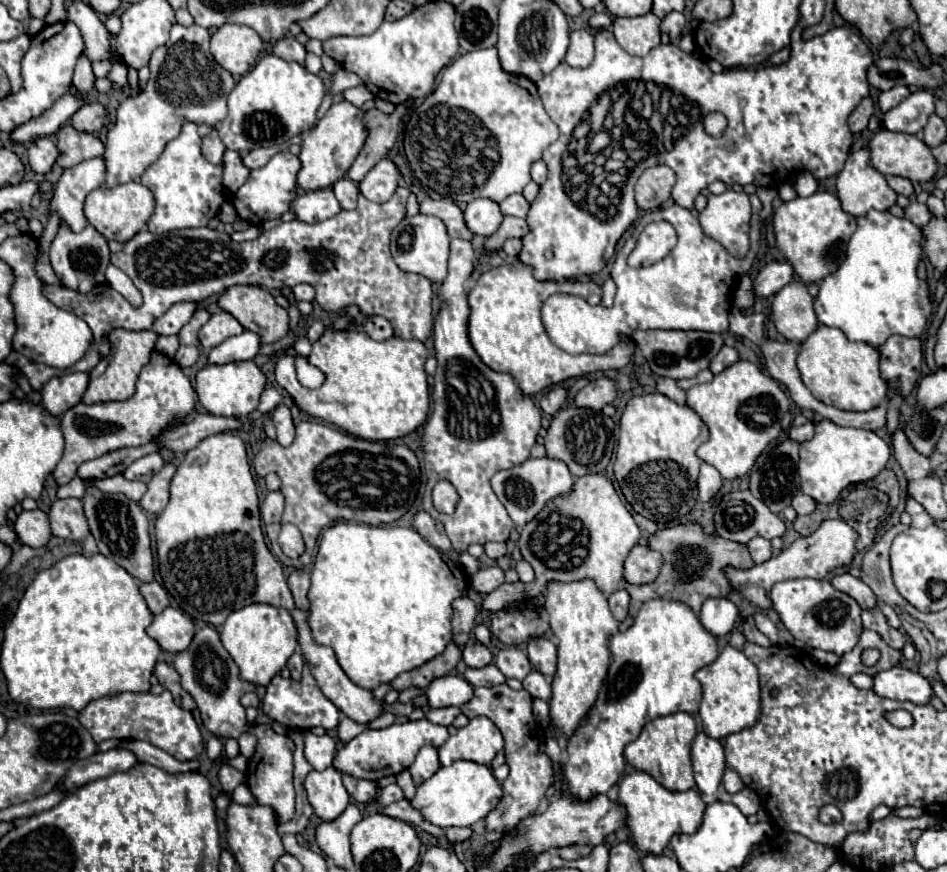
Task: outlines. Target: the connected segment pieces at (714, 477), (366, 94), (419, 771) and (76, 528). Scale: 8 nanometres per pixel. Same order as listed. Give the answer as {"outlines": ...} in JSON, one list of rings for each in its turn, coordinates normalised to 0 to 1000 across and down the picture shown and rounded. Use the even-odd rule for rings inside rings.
{"outlines":[[[[741,531],[739,533],[739,545],[737,545],[737,572],[739,575],[750,575],[762,558],[762,547],[756,536]]],[[[380,97],[380,100],[372,100],[372,102],[365,102],[365,104],[361,107],[361,111],[363,111],[367,118],[376,120],[376,123],[382,123],[389,114],[395,114],[395,109],[393,109],[384,97]]],[[[446,857],[439,866],[439,873],[435,875],[435,880],[431,882],[437,898],[444,900],[450,893],[454,893],[460,884],[465,882],[465,873],[463,873],[463,861],[458,857]]],[[[61,572],[51,584],[53,607],[57,614],[76,620],[89,620],[93,614],[93,600],[89,593],[84,572]]]]}

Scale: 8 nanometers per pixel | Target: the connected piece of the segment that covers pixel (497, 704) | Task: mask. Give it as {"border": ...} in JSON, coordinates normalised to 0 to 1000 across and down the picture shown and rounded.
{"border":[[[534,783],[524,788],[503,788],[501,799],[494,806],[490,806],[486,813],[494,825],[501,825],[505,820],[515,822],[532,845],[532,861],[534,861],[534,875],[539,880],[539,889],[530,898],[532,905],[530,919],[513,937],[513,953],[522,958],[539,955],[541,951],[545,951],[545,946],[551,939],[560,937],[566,930],[568,919],[574,914],[574,907],[581,903],[585,893],[583,873],[579,870],[579,866],[568,864],[568,854],[570,854],[568,850],[572,850],[572,838],[562,822],[562,799],[558,792],[553,790],[543,792]]]}

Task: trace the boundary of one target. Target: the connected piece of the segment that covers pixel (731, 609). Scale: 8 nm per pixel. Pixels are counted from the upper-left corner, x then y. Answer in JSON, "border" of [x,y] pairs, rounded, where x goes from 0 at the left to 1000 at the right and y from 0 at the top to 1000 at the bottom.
{"border":[[[748,687],[741,694],[739,712],[752,728],[767,728],[779,710],[779,696],[771,687]]]}

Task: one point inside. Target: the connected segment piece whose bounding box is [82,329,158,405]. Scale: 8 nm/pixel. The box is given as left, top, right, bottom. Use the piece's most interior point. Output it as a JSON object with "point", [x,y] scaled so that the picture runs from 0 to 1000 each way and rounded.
{"point":[121,433]}

